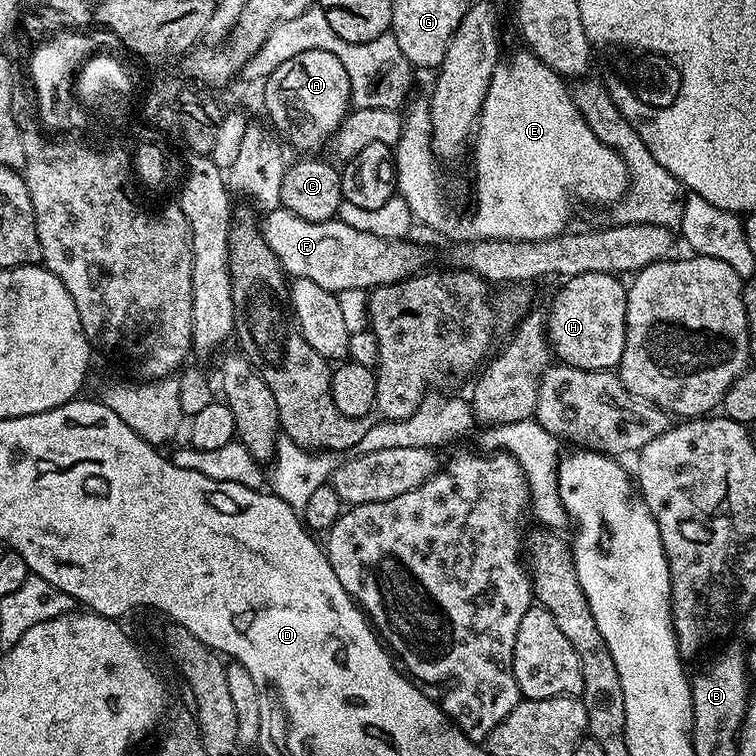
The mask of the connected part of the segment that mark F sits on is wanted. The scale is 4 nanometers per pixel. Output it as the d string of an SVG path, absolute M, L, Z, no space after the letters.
M279 207L273 212L267 213L262 220L262 235L266 246L270 246L270 250L274 254L274 258L278 258L278 262L284 267L285 273L292 278L310 278L310 282L318 282L318 286L322 286L326 290L337 294L345 294L344 292L356 292L359 288L363 290L371 290L380 288L384 284L393 284L399 280L405 280L407 276L415 276L417 272L425 267L424 252L416 244L411 244L411 239L405 238L402 240L387 240L378 234L366 234L364 230L354 230L354 226L346 226L346 222L342 222L339 218L327 220L326 222L306 222L306 218L298 218L298 214L290 214L290 210Z

